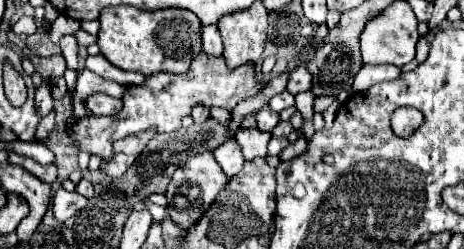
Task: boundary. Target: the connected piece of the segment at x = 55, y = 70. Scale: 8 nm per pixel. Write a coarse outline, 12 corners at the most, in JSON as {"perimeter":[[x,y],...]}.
{"perimeter":[[61,54],[31,56],[35,70],[51,82],[67,70]]}

